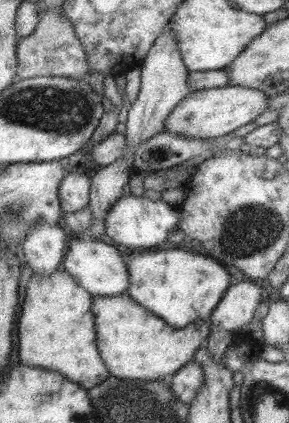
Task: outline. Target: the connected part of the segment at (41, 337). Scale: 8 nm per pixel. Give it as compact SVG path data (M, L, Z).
M61 268L51 276L33 274L29 279L25 300L21 306L21 316L17 320L17 340L19 340L19 362L29 366L41 366L64 374L69 380L83 388L91 388L110 375L97 348L97 329L91 310L92 294L85 290L73 277Z

